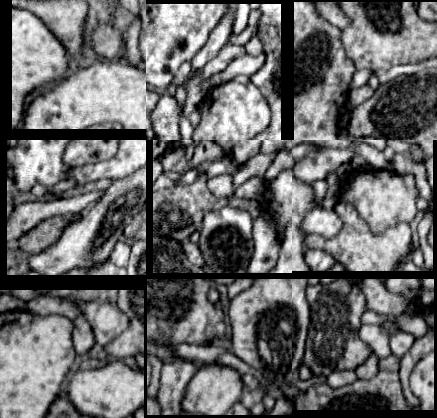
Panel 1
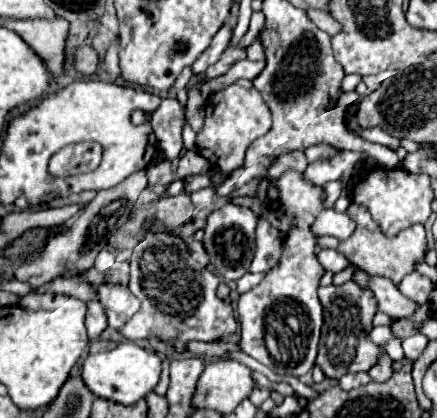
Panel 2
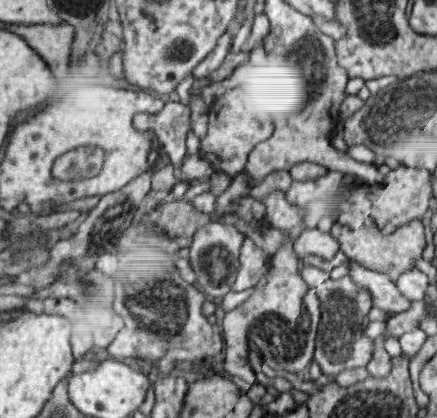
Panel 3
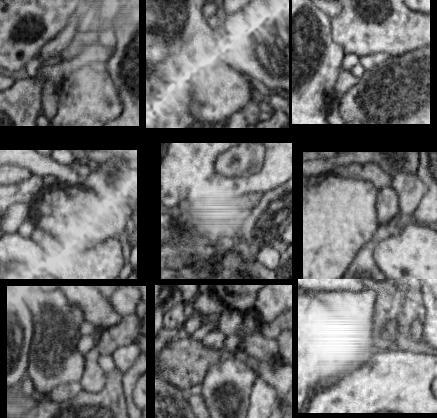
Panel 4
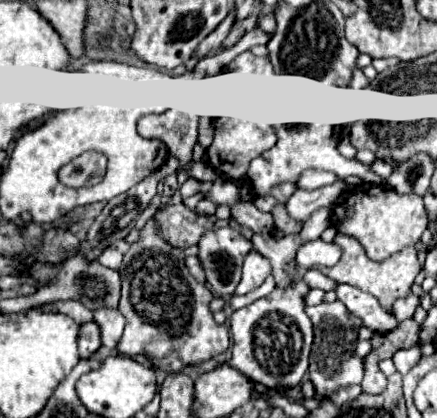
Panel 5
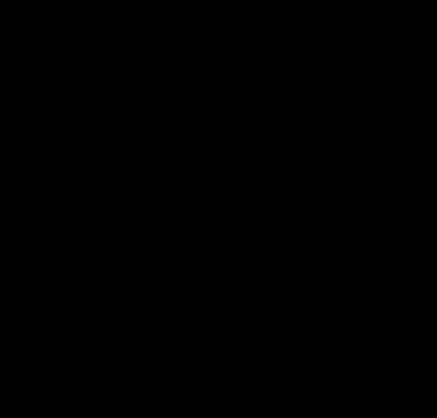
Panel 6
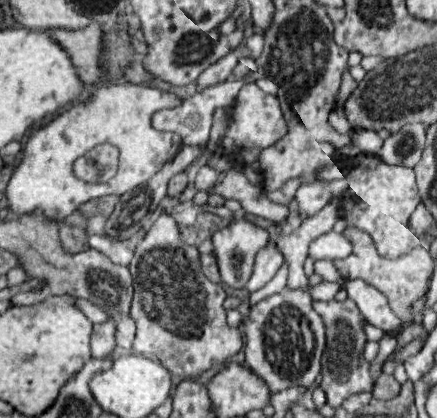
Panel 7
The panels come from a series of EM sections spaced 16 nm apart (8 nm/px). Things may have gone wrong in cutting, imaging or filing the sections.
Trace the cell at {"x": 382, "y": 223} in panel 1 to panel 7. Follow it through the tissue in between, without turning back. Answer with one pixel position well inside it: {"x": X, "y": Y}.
{"x": 379, "y": 197}

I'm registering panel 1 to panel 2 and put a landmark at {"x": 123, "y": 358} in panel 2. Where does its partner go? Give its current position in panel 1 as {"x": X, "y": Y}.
{"x": 112, "y": 376}

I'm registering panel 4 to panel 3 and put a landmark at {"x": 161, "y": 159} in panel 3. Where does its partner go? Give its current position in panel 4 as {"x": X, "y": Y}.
{"x": 172, "y": 297}

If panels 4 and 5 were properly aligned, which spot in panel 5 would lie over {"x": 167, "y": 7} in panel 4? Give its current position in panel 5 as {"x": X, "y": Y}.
{"x": 173, "y": 301}

